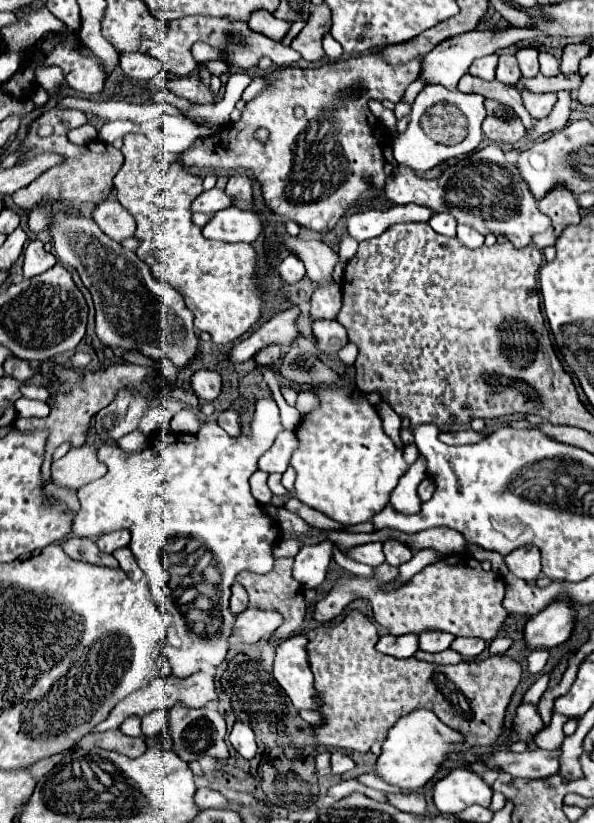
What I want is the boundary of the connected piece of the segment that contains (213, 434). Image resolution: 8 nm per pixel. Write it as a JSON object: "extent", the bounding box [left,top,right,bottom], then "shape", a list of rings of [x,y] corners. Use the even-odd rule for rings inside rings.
{"extent":[72,398,286,678],"shape":[[[262,398],[256,402],[256,412],[248,436],[242,434],[238,438],[230,438],[216,424],[216,420],[208,420],[196,434],[158,434],[154,436],[154,442],[142,452],[128,454],[116,444],[102,444],[98,450],[98,460],[106,464],[108,472],[78,492],[80,510],[72,522],[72,532],[76,536],[96,538],[120,528],[130,530],[130,550],[140,570],[149,572],[150,596],[160,610],[164,634],[168,632],[164,655],[168,657],[172,673],[178,678],[191,676],[201,670],[198,660],[208,664],[220,664],[224,660],[228,650],[227,639],[234,623],[234,616],[229,609],[234,576],[242,570],[254,570],[256,574],[268,574],[272,570],[272,546],[276,540],[280,540],[280,528],[276,522],[262,514],[260,504],[250,492],[248,480],[258,468],[258,458],[284,430],[286,428],[280,422],[276,402],[272,398]],[[184,534],[192,534],[206,548],[212,548],[213,557],[221,571],[219,587],[222,587],[222,624],[214,636],[198,636],[192,632],[171,596],[172,590],[167,585],[169,575],[155,575],[168,573],[162,562],[162,552],[168,544],[168,538]],[[165,621],[171,622],[170,626],[165,625]]]}

